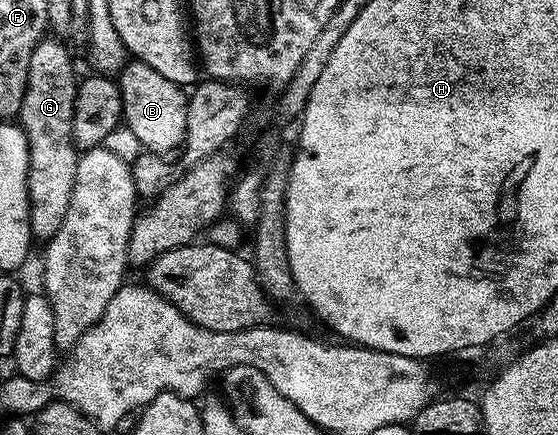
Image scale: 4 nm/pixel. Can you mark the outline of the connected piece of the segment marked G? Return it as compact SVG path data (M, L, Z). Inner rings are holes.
M44 38L33 50L29 58L25 98L17 117L29 146L27 189L31 203L31 234L40 242L52 240L65 222L65 210L69 210L73 198L73 182L79 161L73 138L77 75L63 44L66 43L59 38Z

